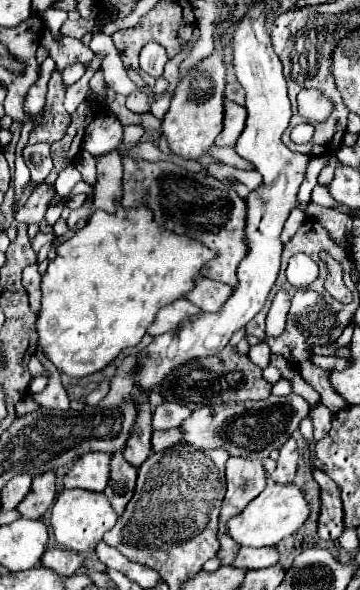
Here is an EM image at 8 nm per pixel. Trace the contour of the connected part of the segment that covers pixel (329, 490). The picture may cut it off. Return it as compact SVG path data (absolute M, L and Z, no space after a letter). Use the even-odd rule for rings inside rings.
M314 470L314 480L320 484L322 494L318 535L323 540L337 540L344 532L344 510L340 490L322 470Z

